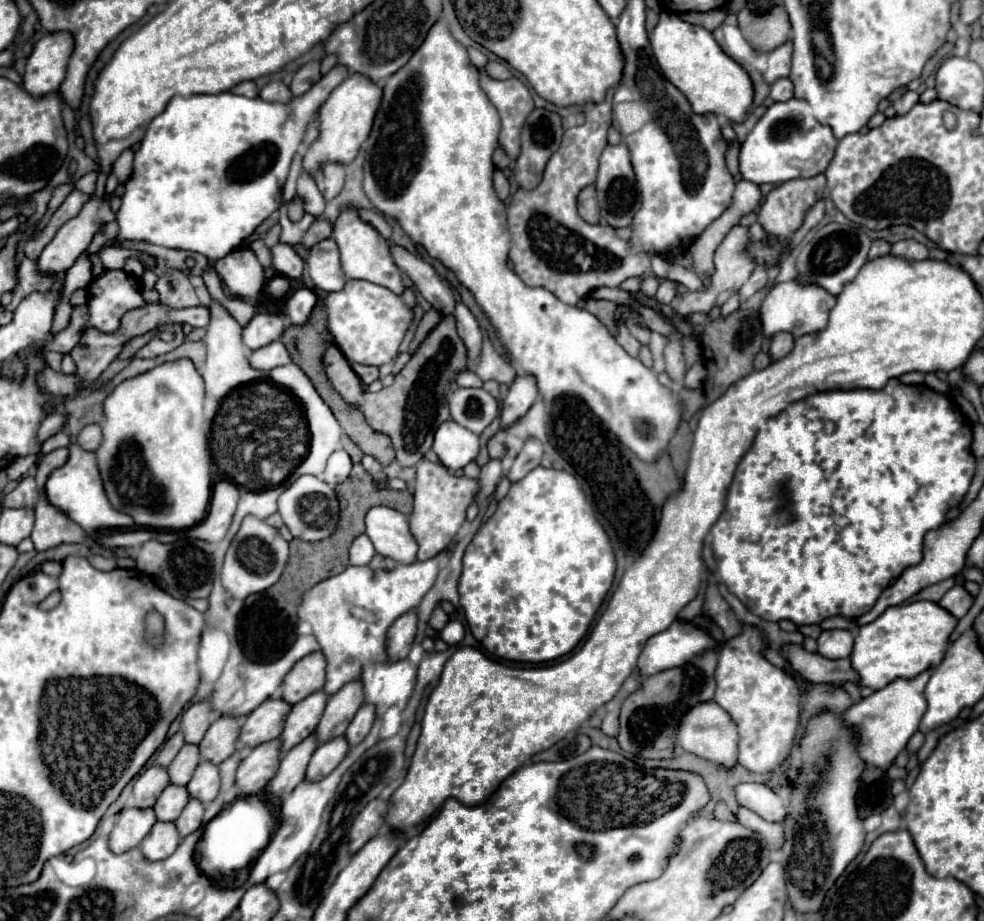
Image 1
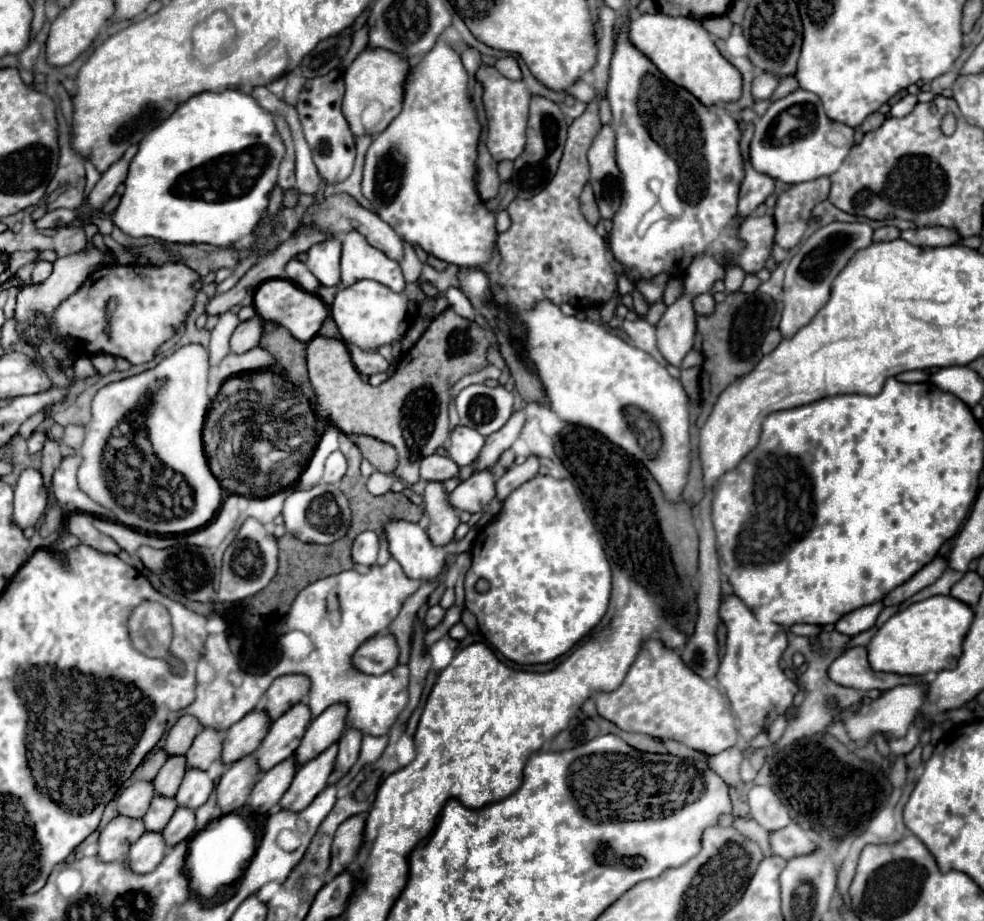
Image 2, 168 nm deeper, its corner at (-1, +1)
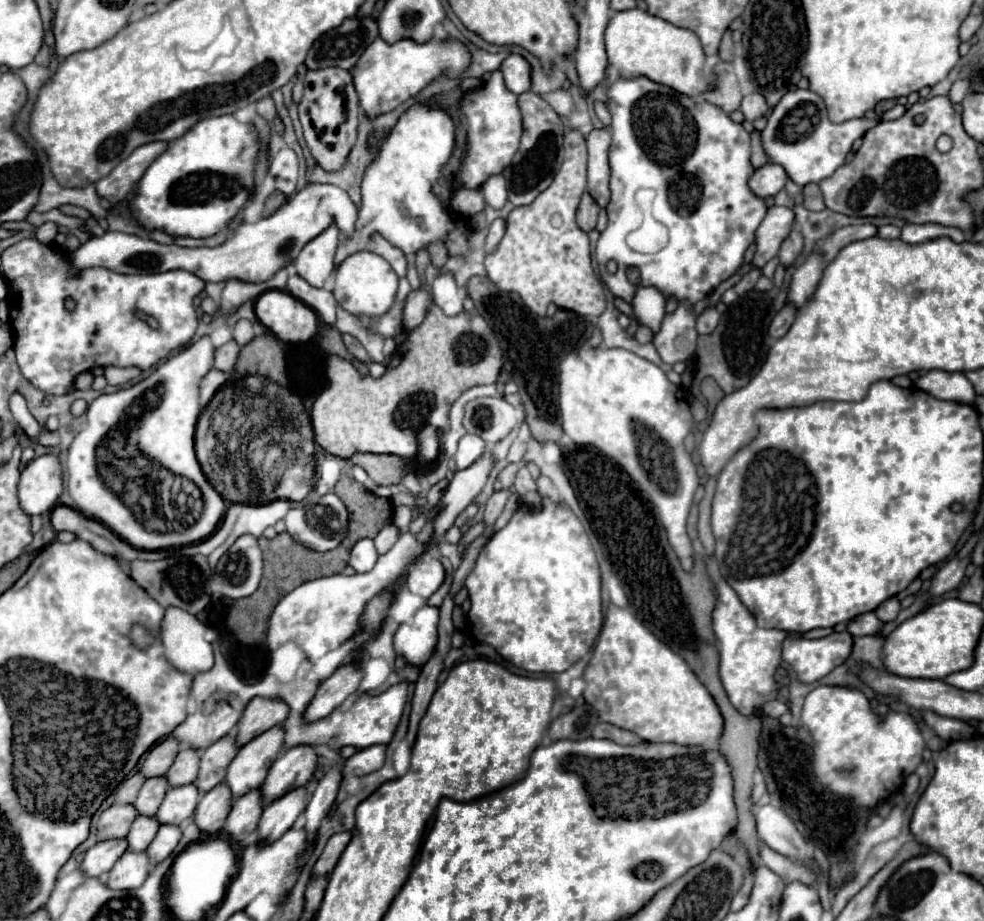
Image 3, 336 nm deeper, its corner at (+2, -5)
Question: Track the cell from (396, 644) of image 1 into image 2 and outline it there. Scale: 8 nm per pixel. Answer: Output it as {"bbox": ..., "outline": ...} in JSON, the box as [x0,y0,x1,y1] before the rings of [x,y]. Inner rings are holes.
{"bbox":[352,634,398,674],"outline":[[[376,634],[352,656],[352,668],[364,674],[384,674],[398,664],[398,646],[392,634]]]}

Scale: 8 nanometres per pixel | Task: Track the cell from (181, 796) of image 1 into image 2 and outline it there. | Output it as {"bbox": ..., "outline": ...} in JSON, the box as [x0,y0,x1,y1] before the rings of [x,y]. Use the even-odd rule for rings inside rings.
{"bbox":[142,796,178,832],"outline":[[[154,796],[146,816],[142,818],[144,826],[146,826],[146,832],[162,832],[162,828],[168,824],[168,820],[174,814],[176,808],[178,806],[174,804],[172,798],[166,800],[164,796]]]}

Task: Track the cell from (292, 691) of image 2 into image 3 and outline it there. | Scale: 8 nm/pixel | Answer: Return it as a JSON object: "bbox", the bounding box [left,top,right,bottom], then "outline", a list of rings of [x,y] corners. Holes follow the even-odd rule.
{"bbox":[235,696,289,746],"outline":[[[259,696],[253,698],[247,704],[247,708],[235,728],[237,744],[243,746],[249,740],[263,734],[265,730],[269,730],[277,724],[283,724],[287,714],[289,714],[289,706],[287,706],[287,702],[283,702],[279,698],[259,698]]]}

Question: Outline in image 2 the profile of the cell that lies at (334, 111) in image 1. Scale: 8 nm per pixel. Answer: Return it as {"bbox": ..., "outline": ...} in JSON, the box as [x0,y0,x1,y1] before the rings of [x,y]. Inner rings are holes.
{"bbox":[344,48,410,136],"outline":[[[364,48],[344,72],[346,94],[344,94],[344,116],[350,122],[354,136],[382,132],[394,116],[402,110],[404,84],[410,74],[410,60],[384,48]]]}

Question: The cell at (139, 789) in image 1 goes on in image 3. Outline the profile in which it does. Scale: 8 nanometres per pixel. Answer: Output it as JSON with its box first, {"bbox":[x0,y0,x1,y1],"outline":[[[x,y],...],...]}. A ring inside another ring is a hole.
{"bbox":[97,804,137,840],"outline":[[[113,804],[109,806],[97,824],[97,836],[101,840],[107,838],[125,838],[127,830],[131,828],[131,822],[137,818],[135,814],[135,806],[133,804]]]}

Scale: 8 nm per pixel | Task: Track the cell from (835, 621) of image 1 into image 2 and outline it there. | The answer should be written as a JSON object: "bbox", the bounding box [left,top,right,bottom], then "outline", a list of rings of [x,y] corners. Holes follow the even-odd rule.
{"bbox":[836,602,884,636],"outline":[[[882,602],[862,606],[862,608],[846,614],[846,616],[842,616],[842,620],[836,622],[836,630],[842,634],[848,634],[848,636],[856,636],[864,630],[870,630],[876,624],[876,618],[882,612],[882,608],[884,608]]]}

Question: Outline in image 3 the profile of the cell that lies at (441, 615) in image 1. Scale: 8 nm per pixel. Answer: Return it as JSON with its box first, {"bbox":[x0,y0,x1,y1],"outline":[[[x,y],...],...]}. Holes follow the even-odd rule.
{"bbox":[395,606,439,666],"outline":[[[423,606],[415,612],[409,622],[403,622],[395,634],[395,650],[409,664],[423,666],[435,650],[437,642],[437,622],[439,610],[433,606]]]}

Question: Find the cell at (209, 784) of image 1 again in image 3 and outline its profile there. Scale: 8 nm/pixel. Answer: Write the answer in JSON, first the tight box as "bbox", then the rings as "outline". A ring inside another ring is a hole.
{"bbox":[155,784,199,824],"outline":[[[195,784],[171,788],[155,816],[161,824],[181,824],[183,820],[195,814],[197,802],[199,802],[199,790],[195,790]]]}

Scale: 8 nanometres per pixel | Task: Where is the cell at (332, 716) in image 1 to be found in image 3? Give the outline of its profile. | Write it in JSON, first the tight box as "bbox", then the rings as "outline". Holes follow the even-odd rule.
{"bbox":[263,746,317,804],"outline":[[[293,746],[283,752],[271,766],[263,782],[263,798],[267,804],[281,798],[283,794],[311,782],[317,768],[315,746]]]}

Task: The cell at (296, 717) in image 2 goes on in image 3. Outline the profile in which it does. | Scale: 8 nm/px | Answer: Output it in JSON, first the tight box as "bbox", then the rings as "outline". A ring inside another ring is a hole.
{"bbox":[225,726,283,798],"outline":[[[275,726],[263,732],[259,738],[253,738],[237,752],[233,762],[227,768],[225,784],[231,788],[233,798],[247,794],[263,784],[267,770],[273,766],[275,758],[283,752],[283,728]]]}

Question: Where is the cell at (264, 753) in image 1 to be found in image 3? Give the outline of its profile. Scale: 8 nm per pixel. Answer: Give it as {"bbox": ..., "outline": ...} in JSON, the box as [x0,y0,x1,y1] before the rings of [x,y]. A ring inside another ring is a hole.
{"bbox":[195,784,233,834],"outline":[[[219,784],[207,794],[201,796],[197,810],[195,810],[195,822],[201,828],[203,834],[215,834],[223,828],[223,822],[227,820],[227,810],[233,806],[231,790],[227,786]]]}

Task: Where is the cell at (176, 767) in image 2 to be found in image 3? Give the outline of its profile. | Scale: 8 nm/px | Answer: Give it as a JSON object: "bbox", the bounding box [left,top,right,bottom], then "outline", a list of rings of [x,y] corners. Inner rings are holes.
{"bbox":[133,776,169,816],"outline":[[[165,776],[163,778],[149,778],[143,784],[143,788],[141,788],[141,792],[139,792],[139,796],[137,796],[133,806],[143,816],[155,816],[155,810],[159,810],[167,790],[169,790],[169,786],[167,786]]]}

